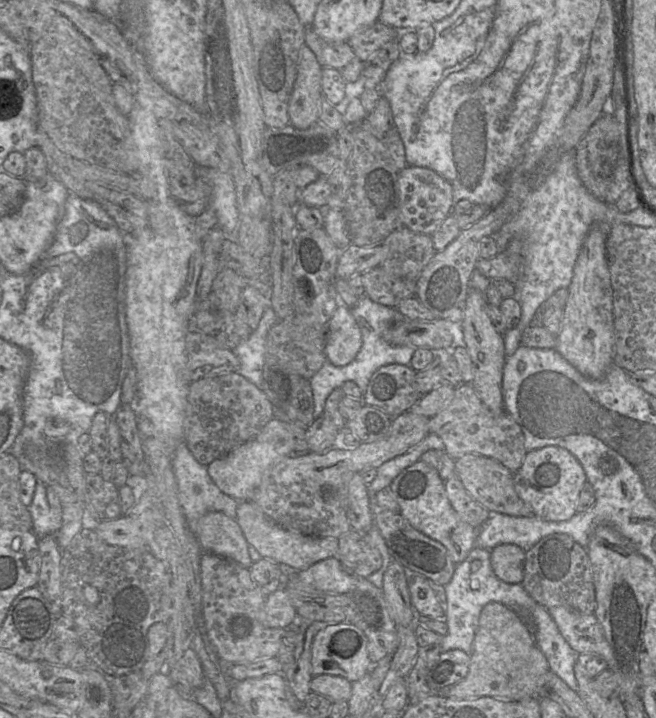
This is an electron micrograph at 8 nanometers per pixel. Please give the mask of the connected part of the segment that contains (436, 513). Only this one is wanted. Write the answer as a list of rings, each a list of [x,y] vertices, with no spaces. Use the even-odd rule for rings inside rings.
[[[418,461],[404,469],[392,482],[390,489],[399,505],[399,513],[410,525],[445,546],[455,564],[464,562],[474,549],[479,527],[461,521],[446,494],[444,480],[436,468]]]

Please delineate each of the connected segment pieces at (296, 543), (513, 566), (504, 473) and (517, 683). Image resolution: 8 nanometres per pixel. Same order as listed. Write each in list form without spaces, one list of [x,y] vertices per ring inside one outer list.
[[[239,501],[236,513],[236,521],[245,539],[262,558],[274,561],[277,564],[286,564],[297,570],[305,570],[319,561],[336,557],[337,539],[307,536],[281,527],[271,521],[252,501]]]
[[[512,544],[498,545],[491,550],[490,562],[500,580],[521,585],[524,576],[524,550]]]
[[[465,454],[455,460],[454,473],[469,495],[489,513],[533,517],[531,508],[518,496],[514,486],[514,473],[499,461],[477,454]]]
[[[497,602],[483,607],[469,657],[465,678],[448,689],[438,691],[439,696],[457,700],[479,697],[503,701],[539,699],[545,676],[550,672],[548,661],[537,646],[529,626],[512,609]]]

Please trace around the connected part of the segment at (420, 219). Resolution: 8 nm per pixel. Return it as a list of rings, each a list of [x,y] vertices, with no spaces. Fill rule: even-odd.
[[[407,165],[400,170],[397,178],[397,192],[402,224],[413,232],[432,236],[453,212],[454,201],[451,184],[429,168]]]

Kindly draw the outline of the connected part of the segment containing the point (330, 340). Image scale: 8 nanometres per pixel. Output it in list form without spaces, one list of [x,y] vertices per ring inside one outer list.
[[[340,303],[329,323],[325,345],[327,361],[334,366],[351,363],[362,347],[362,334],[349,307]]]

